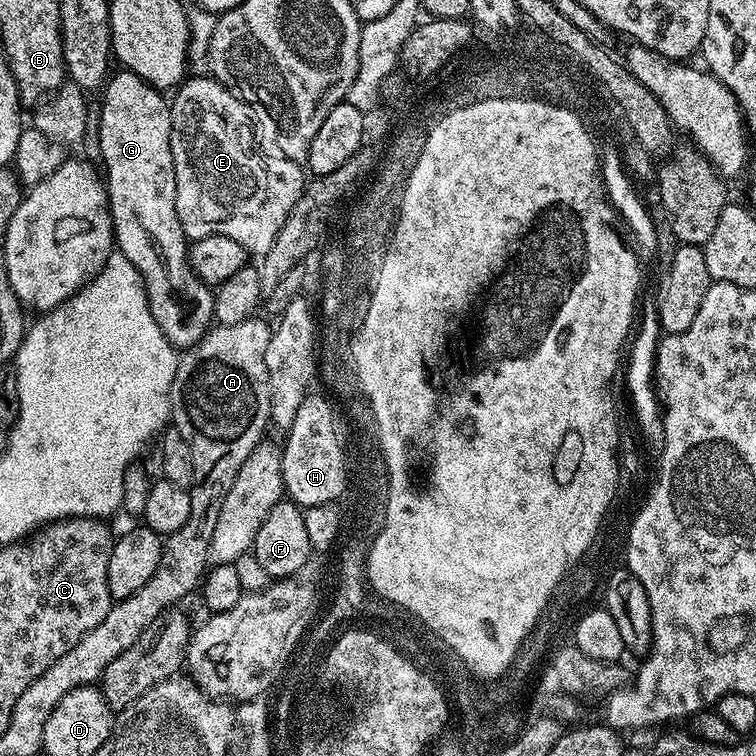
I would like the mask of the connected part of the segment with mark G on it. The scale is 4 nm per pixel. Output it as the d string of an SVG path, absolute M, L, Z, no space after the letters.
M120 70L115 76L116 73L103 89L104 105L100 108L100 156L104 159L103 171L106 173L108 211L112 213L114 244L140 271L148 295L150 314L154 314L154 322L158 322L162 334L166 334L173 348L187 350L200 342L213 323L214 292L209 285L200 281L193 272L192 265L188 263L190 241L184 235L182 222L178 222L174 162L170 150L172 109L169 101L160 97L163 95L157 89L150 87L134 73Z

